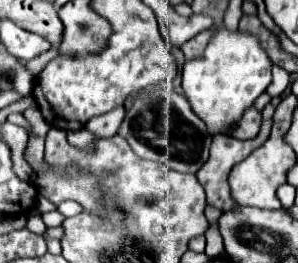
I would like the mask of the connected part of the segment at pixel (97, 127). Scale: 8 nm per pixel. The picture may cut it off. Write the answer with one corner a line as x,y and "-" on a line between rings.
114,108
114,112
106,112
106,114
90,120
90,124
86,124
86,128
90,132
94,132
98,138
110,138
110,136
118,134
122,118
124,118
124,108

